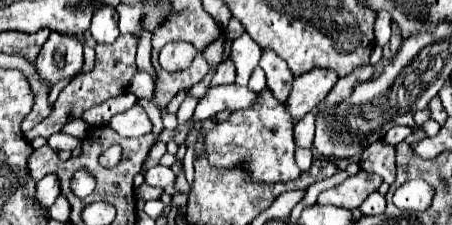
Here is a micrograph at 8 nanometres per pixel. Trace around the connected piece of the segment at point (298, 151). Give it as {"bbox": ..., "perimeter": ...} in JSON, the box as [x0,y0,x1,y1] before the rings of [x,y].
{"bbox":[295,146,313,172],"perimeter":[[[297,146],[295,148],[295,160],[297,160],[297,166],[305,172],[311,166],[311,162],[313,162],[313,154],[311,154],[311,150]]]}

